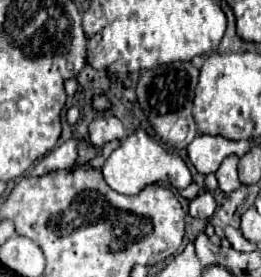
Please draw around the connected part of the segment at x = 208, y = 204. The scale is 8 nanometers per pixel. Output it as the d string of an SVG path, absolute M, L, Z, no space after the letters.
M205 192L205 194L199 194L197 198L193 198L189 202L189 214L195 216L195 218L201 218L201 220L207 220L211 218L215 212L215 198Z

